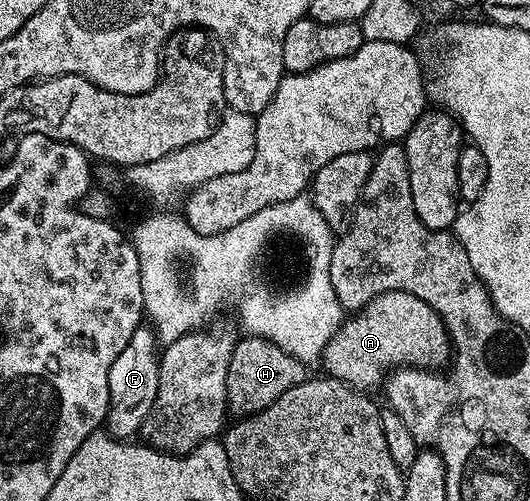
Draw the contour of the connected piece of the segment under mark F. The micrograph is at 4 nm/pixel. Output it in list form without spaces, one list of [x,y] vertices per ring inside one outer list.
[[[140,327],[133,331],[133,339],[125,343],[125,351],[113,359],[113,367],[109,367],[109,407],[107,408],[106,432],[116,439],[131,439],[134,433],[142,430],[149,411],[153,411],[153,403],[157,399],[159,386],[159,359],[161,345],[150,327]]]

